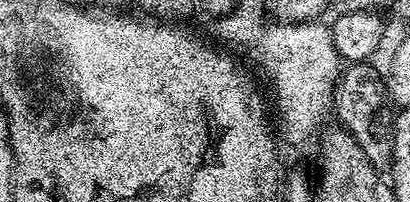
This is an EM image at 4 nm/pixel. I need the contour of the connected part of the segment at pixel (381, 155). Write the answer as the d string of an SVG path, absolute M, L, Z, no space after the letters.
M353 62L342 71L333 87L333 109L335 116L341 119L340 127L348 131L355 142L364 144L365 151L373 157L374 163L382 165L388 163L394 117L390 115L379 119L385 112L385 100L387 104L387 80L371 65L369 62Z

